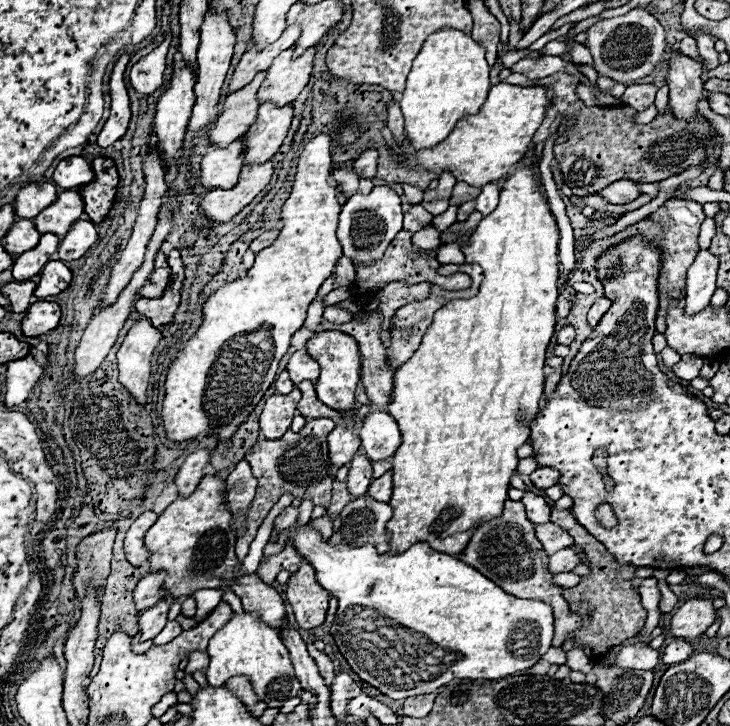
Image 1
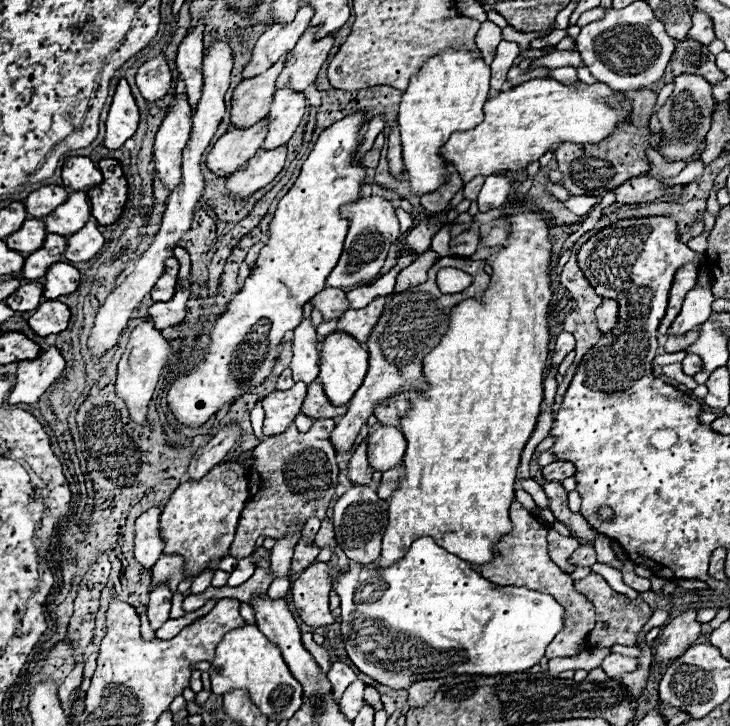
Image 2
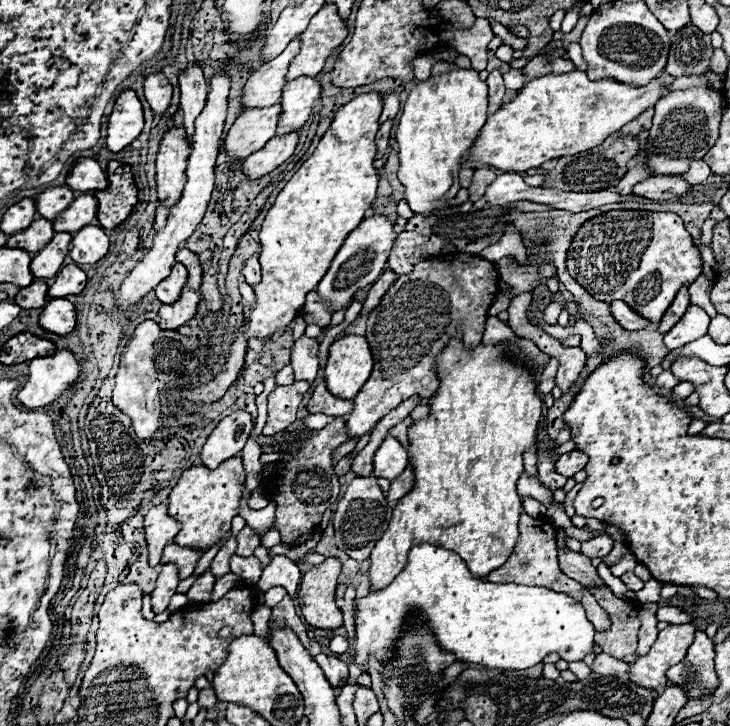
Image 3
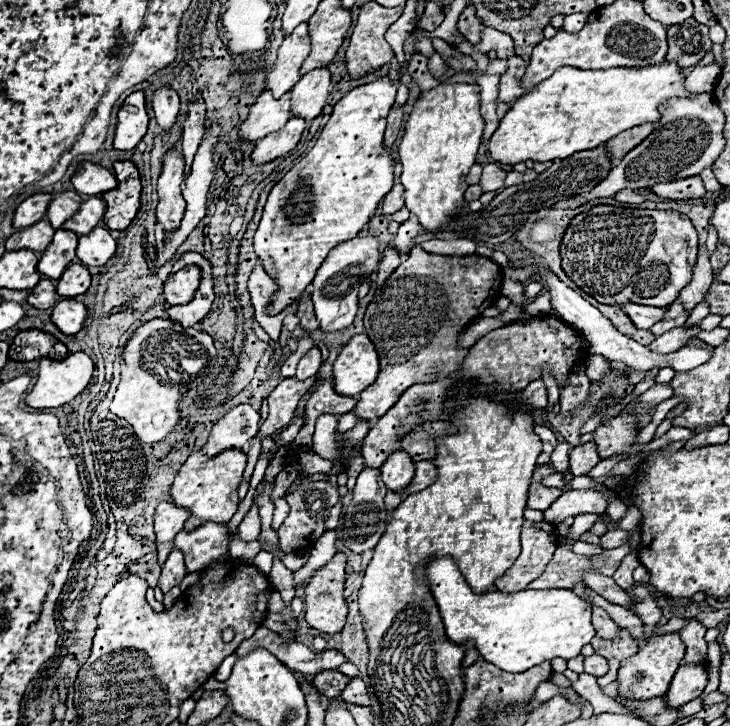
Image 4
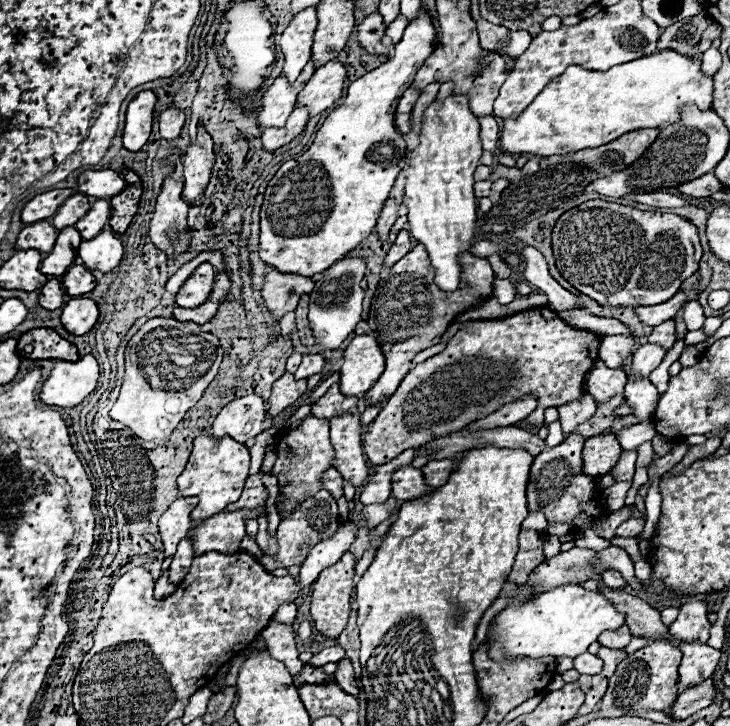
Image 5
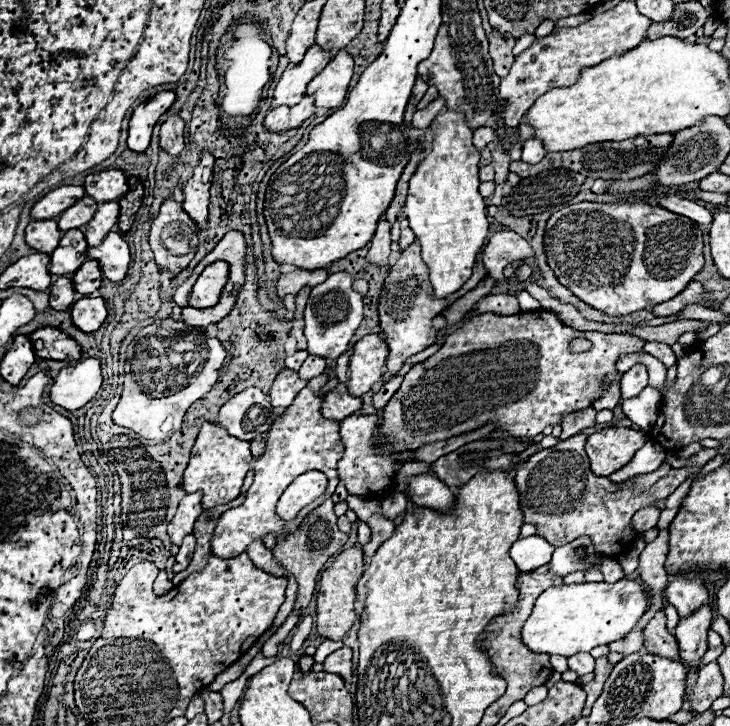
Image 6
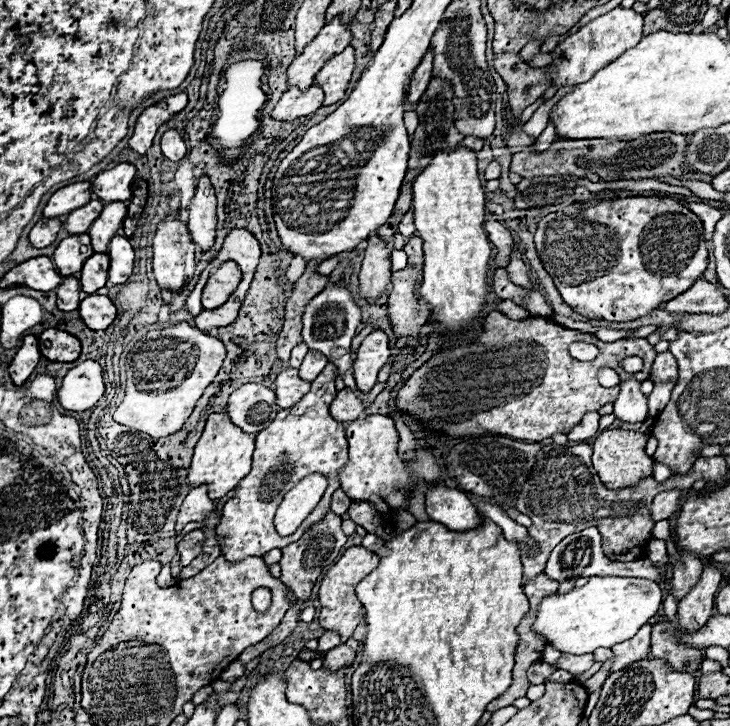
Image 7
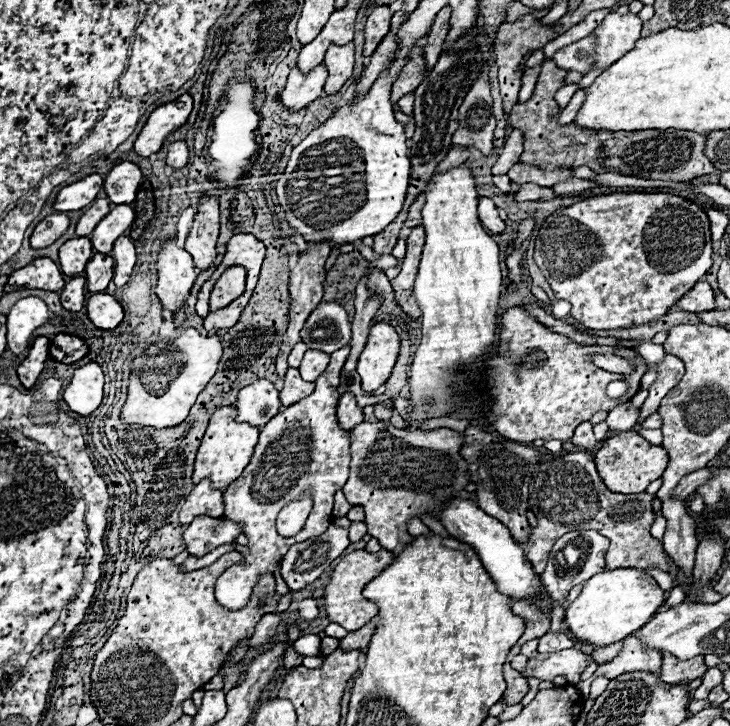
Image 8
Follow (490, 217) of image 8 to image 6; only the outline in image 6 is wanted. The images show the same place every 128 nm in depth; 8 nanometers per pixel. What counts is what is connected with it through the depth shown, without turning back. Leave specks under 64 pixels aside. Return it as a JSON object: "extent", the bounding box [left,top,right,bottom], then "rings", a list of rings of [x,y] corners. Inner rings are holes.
{"extent":[482,230,540,312],"rings":[[[500,230],[500,232],[496,232],[490,238],[490,242],[486,244],[484,252],[482,252],[482,264],[488,270],[488,274],[494,280],[498,280],[500,284],[508,286],[510,282],[502,276],[504,266],[512,264],[514,260],[524,260],[524,258],[532,258],[534,260],[534,252],[532,252],[530,244],[524,242],[512,230]],[[516,289],[515,294],[522,311],[526,312],[540,308],[539,302],[525,290]]]}

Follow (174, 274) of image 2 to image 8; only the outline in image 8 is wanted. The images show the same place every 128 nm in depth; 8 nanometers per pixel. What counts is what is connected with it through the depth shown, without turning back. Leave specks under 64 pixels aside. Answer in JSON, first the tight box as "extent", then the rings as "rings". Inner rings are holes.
{"extent":[210,266,246,308],"rings":[[[232,266],[228,268],[220,280],[216,282],[212,294],[210,294],[210,308],[224,308],[224,304],[230,304],[236,300],[246,286],[246,270],[242,266]]]}

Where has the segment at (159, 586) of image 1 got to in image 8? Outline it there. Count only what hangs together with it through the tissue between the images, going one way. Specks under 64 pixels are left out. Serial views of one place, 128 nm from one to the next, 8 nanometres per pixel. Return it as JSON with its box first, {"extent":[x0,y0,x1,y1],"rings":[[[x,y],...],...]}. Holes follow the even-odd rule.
{"extent":[216,344,350,612],"rings":[[[348,344],[332,352],[328,368],[316,380],[316,390],[298,404],[278,412],[260,430],[250,464],[244,468],[242,476],[236,478],[224,492],[224,514],[230,520],[240,520],[244,524],[244,534],[250,540],[250,554],[244,556],[244,564],[230,566],[216,580],[216,600],[230,612],[236,612],[250,602],[258,578],[266,572],[272,574],[292,544],[320,536],[332,524],[334,494],[346,484],[350,472],[350,432],[342,430],[336,418],[336,406],[340,398],[338,380],[348,354]],[[306,492],[312,496],[312,512],[304,528],[290,538],[280,536],[276,530],[276,518],[280,510]]]}

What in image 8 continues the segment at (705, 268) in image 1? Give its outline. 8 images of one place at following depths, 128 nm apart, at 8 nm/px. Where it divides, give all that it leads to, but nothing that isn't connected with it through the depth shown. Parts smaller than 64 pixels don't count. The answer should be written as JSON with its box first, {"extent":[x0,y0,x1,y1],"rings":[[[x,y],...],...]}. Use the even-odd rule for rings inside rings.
{"extent":[606,402,638,434],"rings":[[[630,402],[620,404],[620,408],[608,412],[608,418],[606,418],[606,424],[612,434],[630,432],[630,430],[634,430],[636,422],[638,422],[638,408],[632,408]]]}

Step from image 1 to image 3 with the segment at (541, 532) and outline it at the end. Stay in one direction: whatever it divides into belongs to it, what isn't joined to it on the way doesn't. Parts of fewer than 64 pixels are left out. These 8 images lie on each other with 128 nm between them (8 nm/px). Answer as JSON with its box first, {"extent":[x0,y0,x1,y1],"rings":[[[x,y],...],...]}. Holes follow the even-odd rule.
{"extent":[558,550,604,588],"rings":[[[560,550],[558,558],[560,558],[560,568],[566,576],[580,580],[580,584],[584,584],[586,588],[604,586],[604,580],[598,576],[596,566],[592,566],[592,560],[586,558],[584,554],[572,550]]]}

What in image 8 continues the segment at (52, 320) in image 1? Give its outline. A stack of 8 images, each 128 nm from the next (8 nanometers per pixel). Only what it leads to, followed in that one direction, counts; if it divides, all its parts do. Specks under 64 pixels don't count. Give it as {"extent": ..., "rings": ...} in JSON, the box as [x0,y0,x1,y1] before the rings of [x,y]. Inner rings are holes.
{"extent":[86,294,124,330],"rings":[[[94,294],[86,302],[88,318],[94,322],[96,328],[114,330],[124,320],[124,310],[120,302],[110,294]]]}

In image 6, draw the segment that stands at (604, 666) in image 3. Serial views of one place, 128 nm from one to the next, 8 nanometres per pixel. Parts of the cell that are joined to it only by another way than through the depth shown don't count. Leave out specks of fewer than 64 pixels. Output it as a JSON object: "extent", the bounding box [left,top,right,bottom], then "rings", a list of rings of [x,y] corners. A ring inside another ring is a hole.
{"extent":[568,652,594,676],"rings":[[[580,652],[568,658],[568,668],[574,670],[578,676],[594,672],[594,658],[588,652]]]}

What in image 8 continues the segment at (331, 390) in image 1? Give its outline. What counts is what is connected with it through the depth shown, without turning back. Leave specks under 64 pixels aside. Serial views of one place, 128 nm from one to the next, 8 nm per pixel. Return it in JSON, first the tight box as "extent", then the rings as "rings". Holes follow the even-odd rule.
{"extent":[358,322,400,392],"rings":[[[376,322],[370,330],[364,352],[358,360],[358,374],[364,392],[372,392],[386,384],[398,360],[400,336],[390,322]]]}

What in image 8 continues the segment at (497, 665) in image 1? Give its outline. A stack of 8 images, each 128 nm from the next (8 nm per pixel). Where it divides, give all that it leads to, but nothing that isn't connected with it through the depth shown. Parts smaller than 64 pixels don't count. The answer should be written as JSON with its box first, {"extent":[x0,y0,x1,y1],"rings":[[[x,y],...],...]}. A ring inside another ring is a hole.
{"extent":[566,568,664,646],"rings":[[[616,568],[600,572],[584,584],[582,594],[566,606],[566,626],[586,644],[608,646],[640,630],[662,604],[664,590],[650,574],[638,568]]]}

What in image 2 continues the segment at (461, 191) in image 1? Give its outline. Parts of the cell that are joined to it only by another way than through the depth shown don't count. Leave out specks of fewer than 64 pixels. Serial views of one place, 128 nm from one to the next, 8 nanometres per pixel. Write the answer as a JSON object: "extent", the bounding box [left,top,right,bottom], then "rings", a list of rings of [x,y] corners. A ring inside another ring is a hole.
{"extent":[464,176,484,200],"rings":[[[476,176],[476,178],[472,178],[466,186],[464,186],[464,198],[466,200],[476,200],[478,198],[478,192],[480,192],[480,188],[482,188],[482,184],[484,184],[484,176]]]}

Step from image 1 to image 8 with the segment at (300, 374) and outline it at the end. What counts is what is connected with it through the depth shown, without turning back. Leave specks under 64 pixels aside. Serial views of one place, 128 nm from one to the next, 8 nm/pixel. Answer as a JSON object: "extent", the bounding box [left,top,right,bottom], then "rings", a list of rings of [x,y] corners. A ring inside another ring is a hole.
{"extent":[300,350,330,382],"rings":[[[308,350],[302,358],[302,364],[300,364],[302,378],[308,382],[314,382],[324,372],[324,368],[328,366],[328,360],[330,360],[328,354],[324,354],[320,350]]]}

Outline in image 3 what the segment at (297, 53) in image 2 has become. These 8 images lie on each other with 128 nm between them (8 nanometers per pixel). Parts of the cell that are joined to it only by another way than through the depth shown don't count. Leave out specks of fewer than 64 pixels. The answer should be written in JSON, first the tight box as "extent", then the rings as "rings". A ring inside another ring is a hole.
{"extent":[286,4,348,80],"rings":[[[324,4],[310,20],[306,32],[302,34],[302,50],[292,60],[286,80],[296,80],[300,76],[316,76],[326,58],[338,48],[348,36],[346,22],[340,20],[334,4]]]}

